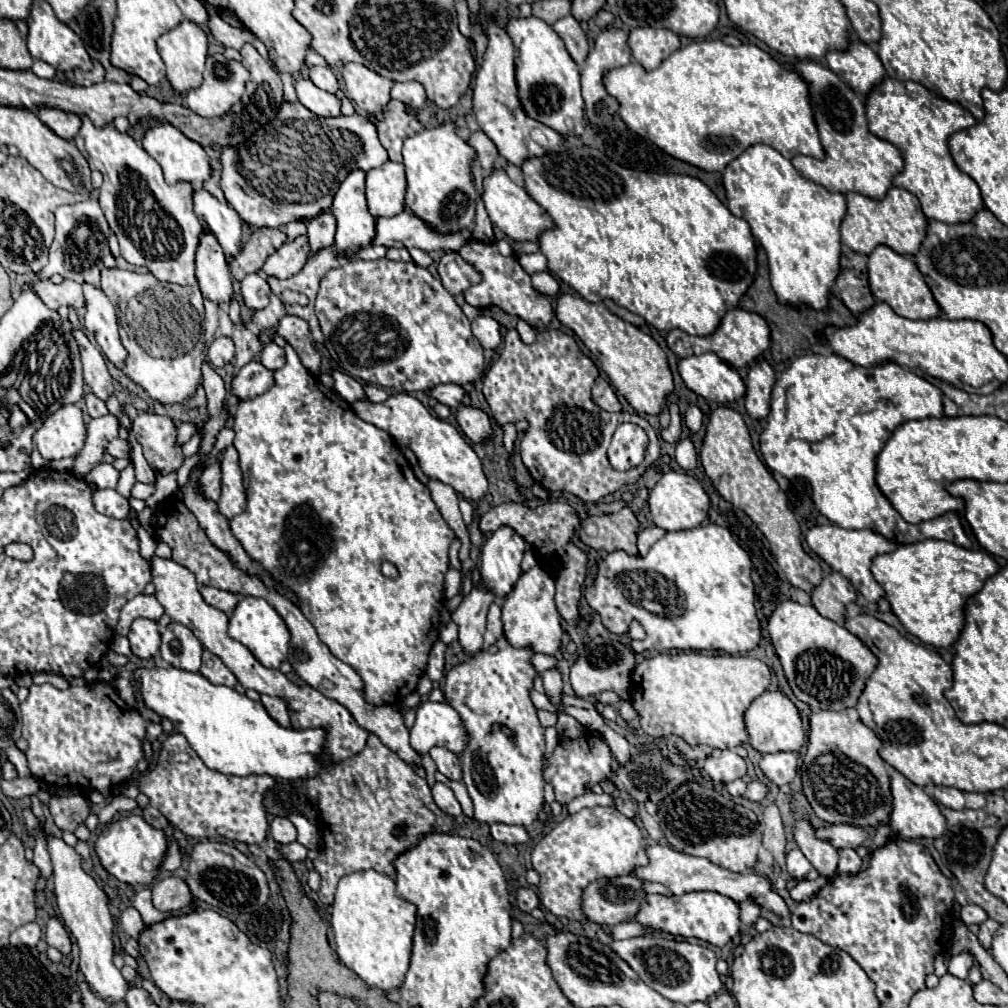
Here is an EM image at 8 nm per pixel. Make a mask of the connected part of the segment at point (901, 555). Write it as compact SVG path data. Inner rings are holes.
M923 540L915 544L901 544L897 546L897 550L889 554L875 556L871 562L871 572L879 582L879 586L885 590L885 598L889 600L893 614L901 620L901 624L909 634L917 636L921 642L931 644L935 648L949 648L957 640L963 628L963 604L967 596L981 590L983 582L997 570L999 570L997 562L987 552L967 550L945 540Z

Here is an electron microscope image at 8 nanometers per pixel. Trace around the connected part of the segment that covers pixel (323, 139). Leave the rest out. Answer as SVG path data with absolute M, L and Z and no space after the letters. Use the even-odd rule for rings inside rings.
M283 102L281 110L277 110L277 118L273 122L267 122L245 142L243 146L227 146L221 150L221 190L227 198L227 202L237 210L241 220L249 228L281 228L287 222L293 220L311 220L317 214L331 208L333 194L337 192L341 180L347 176L347 172L361 168L371 170L381 164L385 164L387 152L381 146L377 138L375 124L369 122L361 114L353 116L337 116L337 118L319 118L313 114L309 116L307 108L299 102Z

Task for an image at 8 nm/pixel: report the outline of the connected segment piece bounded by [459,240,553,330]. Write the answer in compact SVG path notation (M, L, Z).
M469 240L459 250L459 254L461 258L465 258L465 262L469 262L481 274L481 282L477 286L469 286L463 292L467 304L475 308L499 306L503 312L519 316L521 320L525 320L529 326L537 330L545 328L551 322L553 318L551 302L531 286L531 276L519 266L515 256L501 256L495 242L477 242L477 240Z

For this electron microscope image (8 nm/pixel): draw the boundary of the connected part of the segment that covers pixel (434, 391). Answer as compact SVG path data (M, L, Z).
M443 384L443 386L433 386L427 390L427 394L431 398L435 398L437 402L449 406L449 408L457 408L463 400L465 400L465 390L457 384Z

